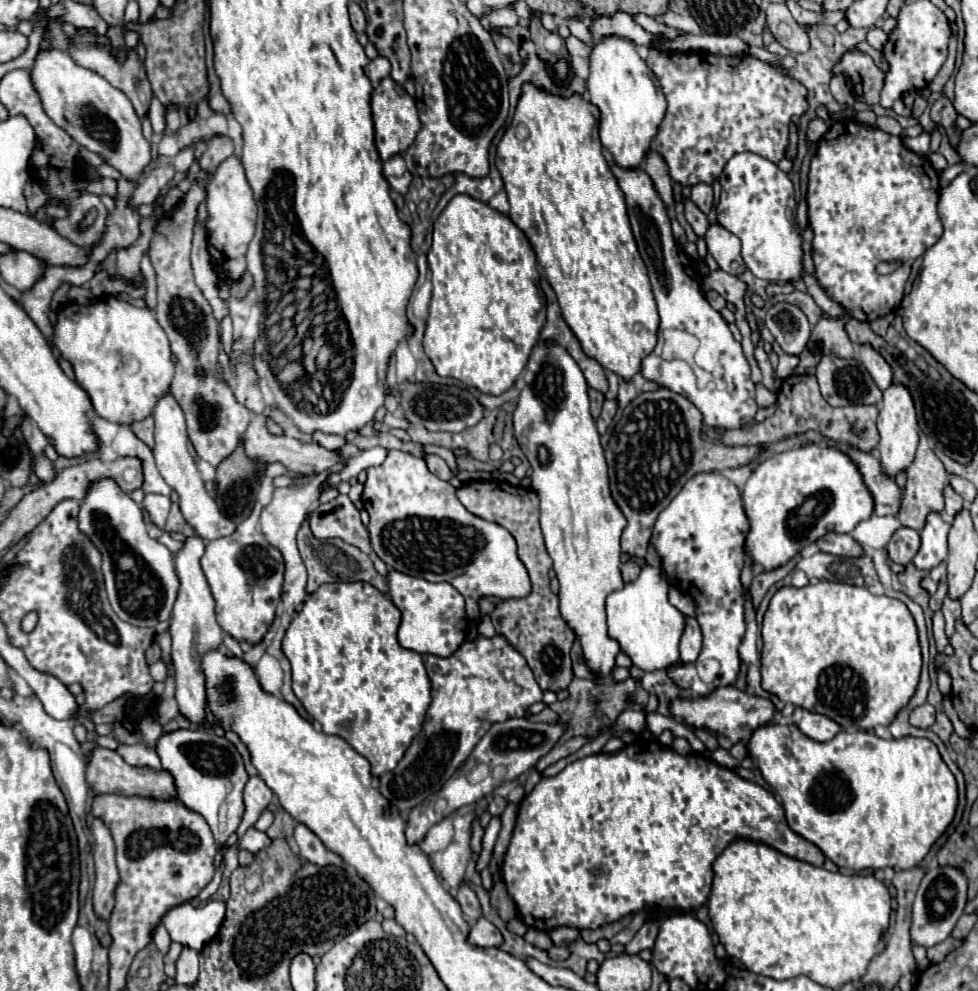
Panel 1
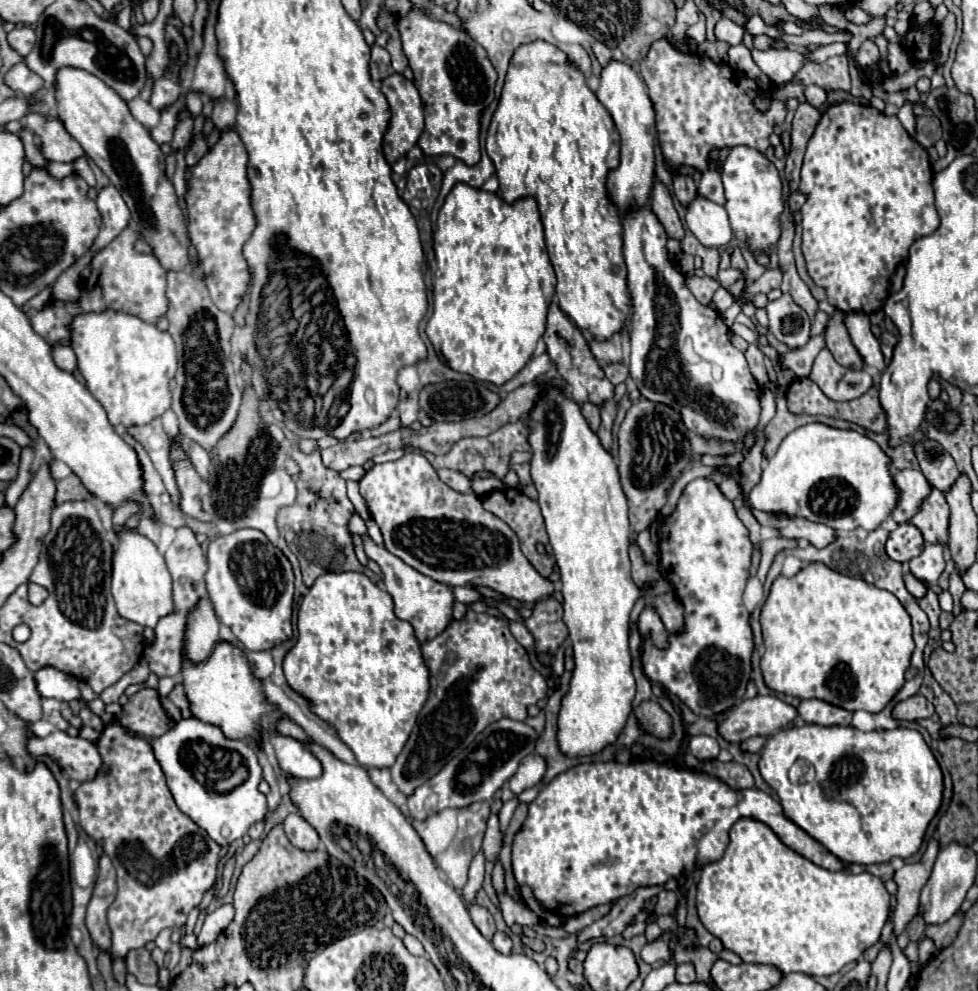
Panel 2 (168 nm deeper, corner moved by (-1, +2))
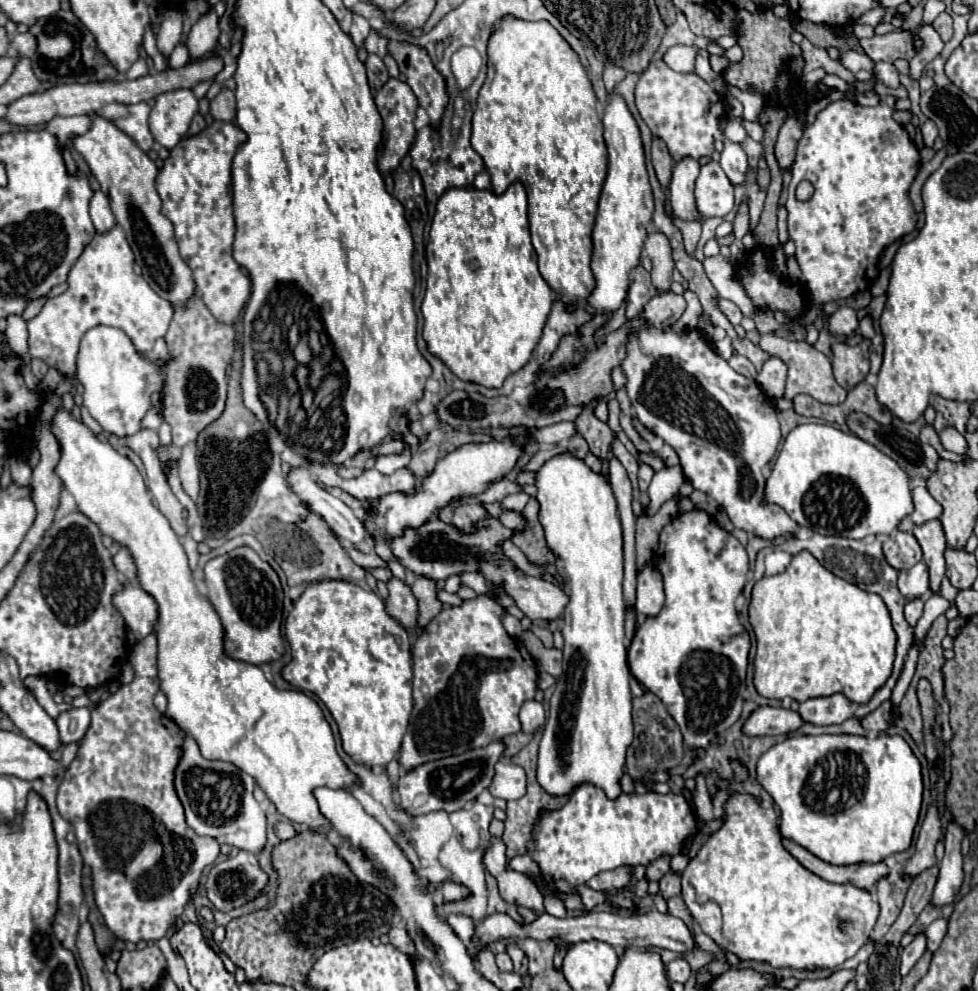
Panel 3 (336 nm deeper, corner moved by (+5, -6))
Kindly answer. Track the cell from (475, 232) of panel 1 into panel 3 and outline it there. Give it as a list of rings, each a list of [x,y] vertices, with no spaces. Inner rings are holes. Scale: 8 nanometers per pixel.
[[[520,182],[500,196],[490,190],[450,188],[436,204],[426,245],[428,284],[422,302],[426,346],[460,380],[486,388],[500,388],[510,374],[528,362],[552,308],[552,290],[538,272],[536,252],[530,244],[526,200],[526,190]]]

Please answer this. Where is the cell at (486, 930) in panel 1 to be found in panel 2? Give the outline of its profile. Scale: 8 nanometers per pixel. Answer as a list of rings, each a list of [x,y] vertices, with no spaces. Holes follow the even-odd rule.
[[[496,932],[494,940],[492,940],[492,946],[494,946],[500,954],[510,954],[510,952],[512,952],[512,940],[510,940],[506,934],[502,934],[502,932]]]

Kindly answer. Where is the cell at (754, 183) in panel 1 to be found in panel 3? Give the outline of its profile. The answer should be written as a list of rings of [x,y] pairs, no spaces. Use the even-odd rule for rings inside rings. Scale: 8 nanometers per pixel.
[[[724,142],[724,150],[720,154],[720,166],[728,180],[734,186],[744,186],[746,184],[746,174],[748,174],[748,158],[746,152],[742,150],[740,144],[734,142]]]

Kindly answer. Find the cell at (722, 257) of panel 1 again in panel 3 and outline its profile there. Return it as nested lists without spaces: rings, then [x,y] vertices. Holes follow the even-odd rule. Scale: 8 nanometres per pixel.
[[[690,158],[674,164],[674,176],[670,182],[670,202],[674,216],[684,222],[700,220],[700,212],[696,208],[694,198],[694,182],[698,178],[698,170],[700,170],[698,162]]]

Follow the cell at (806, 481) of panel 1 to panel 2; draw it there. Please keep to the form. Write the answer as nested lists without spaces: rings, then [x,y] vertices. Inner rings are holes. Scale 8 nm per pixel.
[[[820,422],[804,424],[790,432],[782,440],[778,452],[766,460],[762,480],[750,492],[750,504],[756,510],[802,516],[812,522],[828,524],[834,530],[874,530],[892,514],[892,508],[896,508],[898,498],[900,494],[896,492],[896,484],[892,484],[890,458],[874,440],[856,430],[840,430]]]

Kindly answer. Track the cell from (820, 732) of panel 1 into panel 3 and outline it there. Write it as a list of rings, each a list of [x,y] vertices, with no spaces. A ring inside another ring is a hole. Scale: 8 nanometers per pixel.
[[[826,696],[826,698],[810,698],[800,704],[798,714],[804,722],[828,726],[828,724],[842,724],[846,718],[852,716],[852,704],[842,696]]]

